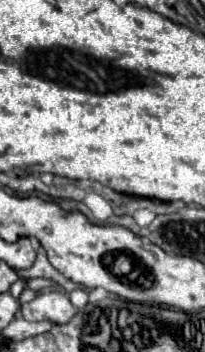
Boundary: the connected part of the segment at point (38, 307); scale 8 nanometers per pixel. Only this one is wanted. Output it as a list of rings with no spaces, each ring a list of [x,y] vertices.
[[[48,291],[48,293],[40,293],[36,299],[32,299],[30,303],[22,305],[22,317],[26,321],[52,321],[52,323],[68,323],[76,309],[72,307],[70,299],[66,297],[66,293],[60,291]]]

